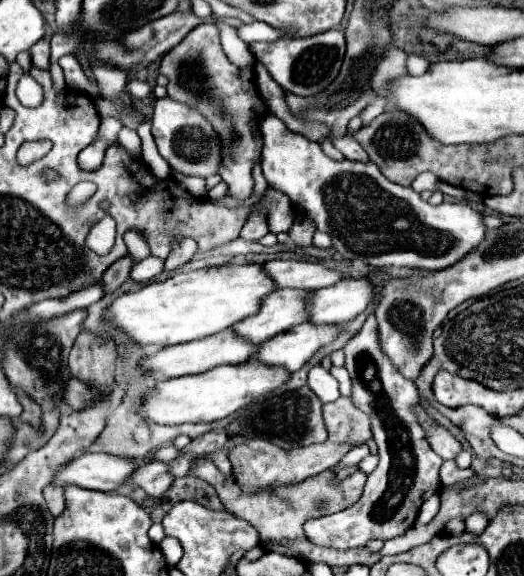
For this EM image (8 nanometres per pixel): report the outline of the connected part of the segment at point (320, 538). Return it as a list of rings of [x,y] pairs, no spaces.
[[[370,313],[362,329],[346,343],[346,369],[352,377],[352,401],[354,407],[364,411],[370,417],[370,429],[378,445],[378,467],[368,475],[362,497],[348,509],[308,519],[304,523],[306,535],[318,545],[328,545],[336,549],[354,549],[364,547],[372,539],[392,539],[408,531],[418,517],[420,505],[434,493],[438,487],[438,471],[442,459],[430,449],[424,431],[420,429],[412,407],[418,405],[418,391],[410,379],[400,375],[388,355],[380,347],[378,321]]]

